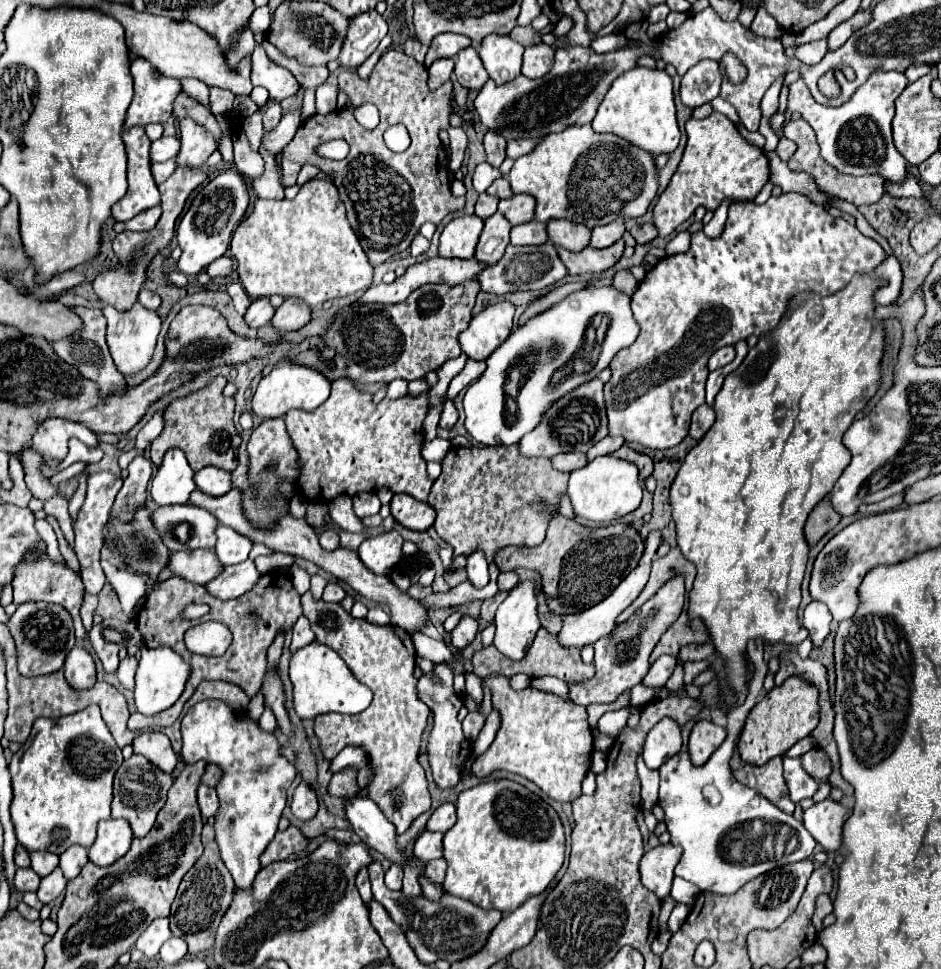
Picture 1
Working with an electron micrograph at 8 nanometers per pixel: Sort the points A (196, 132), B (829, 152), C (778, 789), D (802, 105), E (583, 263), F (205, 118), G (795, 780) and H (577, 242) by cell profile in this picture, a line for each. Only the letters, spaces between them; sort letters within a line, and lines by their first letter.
A
B D
C
E
F
G
H

